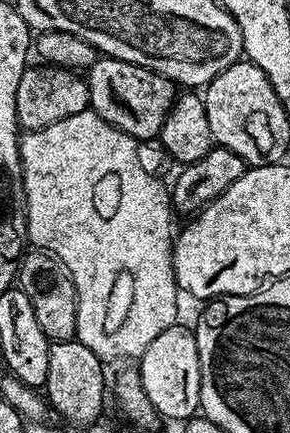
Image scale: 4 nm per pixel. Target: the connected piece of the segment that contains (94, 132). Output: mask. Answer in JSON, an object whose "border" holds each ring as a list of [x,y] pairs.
{"border":[[[87,108],[78,114],[70,115],[57,123],[33,132],[26,132],[20,138],[21,143],[21,175],[25,178],[25,210],[27,211],[27,227],[29,228],[30,246],[57,257],[67,267],[71,279],[75,283],[77,302],[79,303],[79,319],[77,320],[76,340],[82,341],[102,362],[117,361],[120,357],[140,359],[143,351],[151,347],[158,335],[163,335],[171,326],[178,324],[177,277],[173,273],[173,242],[175,240],[175,225],[173,217],[175,210],[171,204],[171,193],[161,181],[156,181],[147,170],[141,166],[141,157],[137,154],[139,142],[136,137],[125,133],[117,126],[107,123],[92,108]]]}

